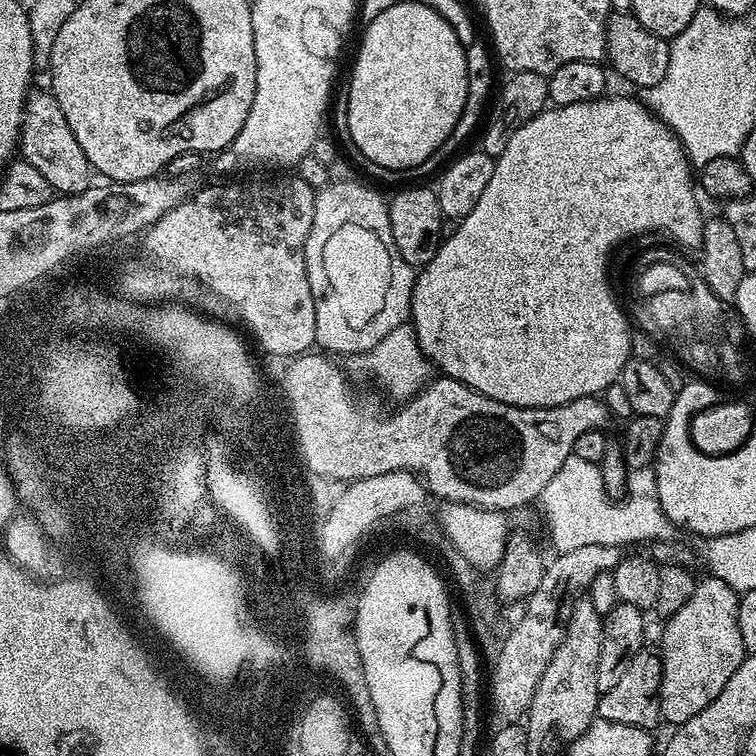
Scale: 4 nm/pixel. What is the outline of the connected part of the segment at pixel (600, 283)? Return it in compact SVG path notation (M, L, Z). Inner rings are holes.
M605 94L599 100L545 107L543 112L519 124L508 135L506 146L502 154L495 157L495 161L494 174L490 174L490 182L486 190L482 190L478 206L474 206L474 210L470 210L470 214L466 214L453 227L456 229L452 236L443 237L434 258L430 258L430 262L417 271L416 284L412 287L410 313L410 327L416 334L416 344L429 365L436 367L437 364L443 375L460 380L475 392L515 408L549 408L574 402L574 398L599 397L605 388L621 379L624 367L634 352L633 344L628 341L628 332L624 332L624 320L620 320L620 312L616 312L621 301L617 293L610 291L608 284L604 284L604 256L608 256L608 248L616 244L620 236L628 236L628 232L637 232L640 228L657 228L663 224L668 224L668 228L672 228L672 232L676 232L676 236L683 240L697 245L703 241L704 220L696 205L693 165L684 153L680 140L661 122L659 116L653 114L647 103L640 101L639 104L628 96L611 94Z

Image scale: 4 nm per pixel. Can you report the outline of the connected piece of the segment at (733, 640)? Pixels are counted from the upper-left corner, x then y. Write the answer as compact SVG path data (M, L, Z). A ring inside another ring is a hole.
M715 578L701 579L694 594L673 616L663 621L659 654L664 667L660 687L660 714L672 726L679 726L694 718L698 710L710 706L722 686L730 682L730 674L744 661L742 630L738 630L740 596L726 582Z

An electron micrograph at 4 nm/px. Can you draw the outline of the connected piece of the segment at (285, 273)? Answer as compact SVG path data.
M297 174L281 180L252 180L249 184L216 184L191 193L174 210L162 214L147 229L148 244L156 252L164 252L164 260L188 260L192 268L208 268L208 288L224 300L224 308L232 312L235 322L250 337L251 343L272 356L295 358L316 344L314 298L306 274L304 243L314 222L317 189Z

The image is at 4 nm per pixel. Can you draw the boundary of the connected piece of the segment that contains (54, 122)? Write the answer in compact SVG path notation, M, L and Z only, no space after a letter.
M35 91L29 95L25 104L24 127L21 128L20 154L50 182L53 191L61 195L82 193L91 185L91 164L83 153L82 146L78 145L74 132L70 130L56 97L49 91Z

